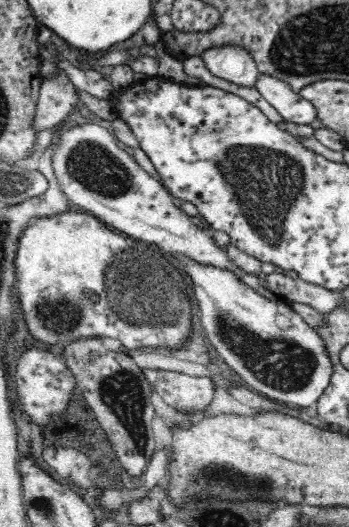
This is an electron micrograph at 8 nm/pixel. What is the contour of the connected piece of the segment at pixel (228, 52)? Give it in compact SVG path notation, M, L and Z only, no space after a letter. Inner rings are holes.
M234 45L212 47L197 54L197 58L212 76L242 88L256 88L259 69L246 49Z

